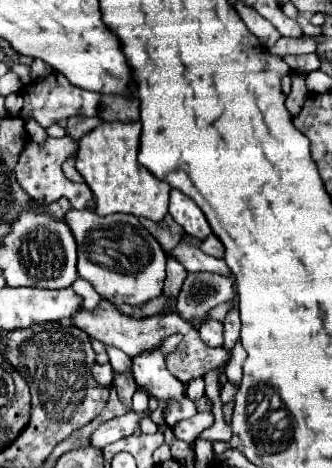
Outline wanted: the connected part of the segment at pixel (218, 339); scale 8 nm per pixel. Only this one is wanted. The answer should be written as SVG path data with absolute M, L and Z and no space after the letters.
M206 320L198 328L200 338L208 346L222 346L222 322L216 320Z

